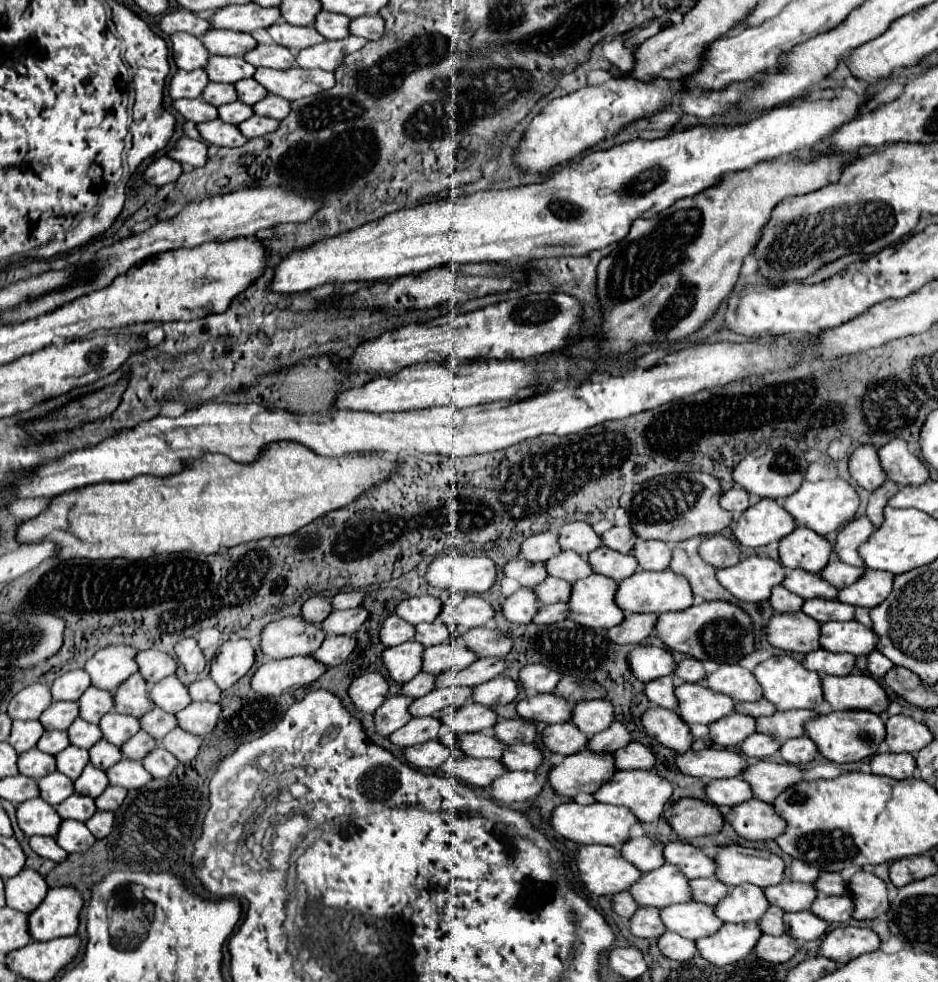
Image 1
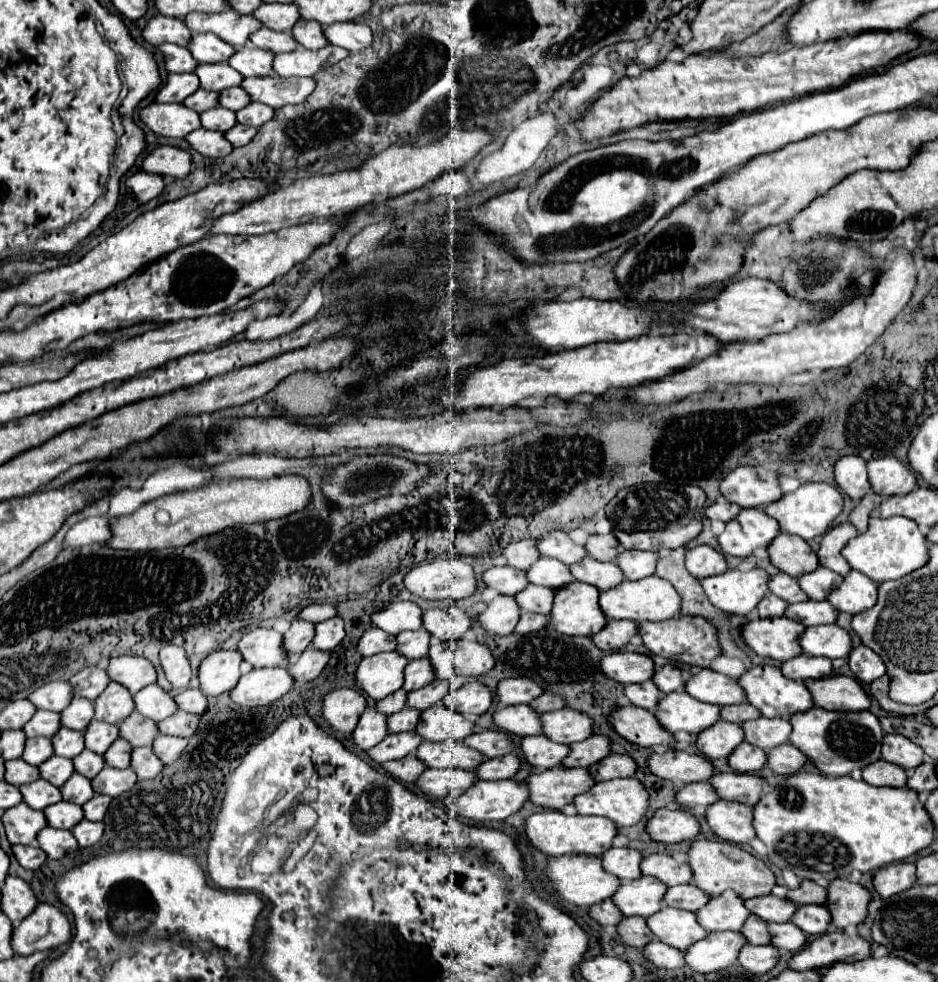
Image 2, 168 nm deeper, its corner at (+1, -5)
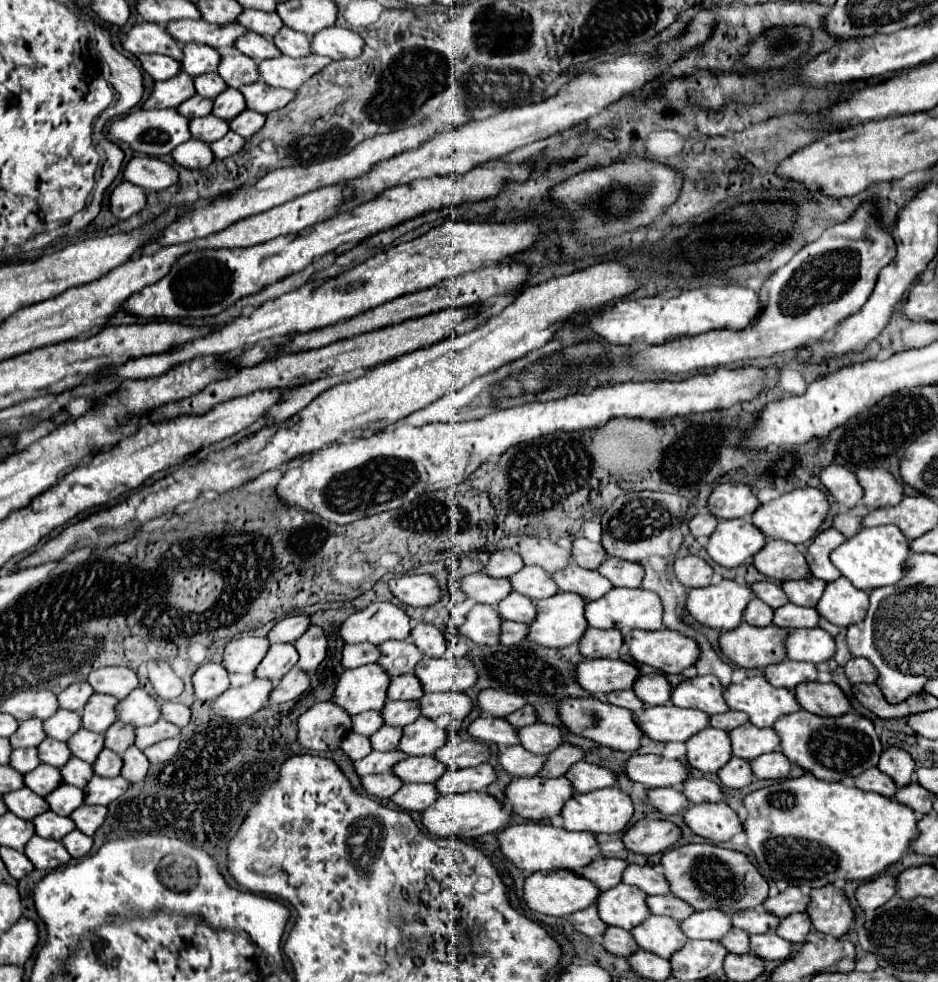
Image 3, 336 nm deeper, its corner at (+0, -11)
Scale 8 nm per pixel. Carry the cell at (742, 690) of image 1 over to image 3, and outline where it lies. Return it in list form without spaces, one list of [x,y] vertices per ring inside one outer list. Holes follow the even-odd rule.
[[[699,675],[693,679],[685,679],[673,689],[671,701],[677,707],[691,707],[705,711],[709,715],[727,713],[729,705],[723,697],[723,685],[715,675]]]

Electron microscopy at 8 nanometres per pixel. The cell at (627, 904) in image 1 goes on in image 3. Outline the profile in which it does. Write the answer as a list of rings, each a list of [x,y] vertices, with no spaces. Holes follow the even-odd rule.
[[[591,905],[591,907],[583,909],[583,911],[577,911],[577,913],[573,915],[573,927],[575,927],[577,931],[581,931],[583,935],[587,935],[587,937],[603,935],[605,929],[607,929],[607,925],[601,921],[595,905]]]

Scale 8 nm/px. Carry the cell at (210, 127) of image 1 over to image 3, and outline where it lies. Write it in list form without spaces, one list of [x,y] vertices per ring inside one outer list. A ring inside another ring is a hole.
[[[191,139],[191,141],[175,147],[173,159],[175,159],[175,163],[189,167],[189,169],[203,169],[215,161],[211,147],[199,139]]]

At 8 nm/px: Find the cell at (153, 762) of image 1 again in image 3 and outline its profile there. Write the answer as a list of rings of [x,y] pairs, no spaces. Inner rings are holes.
[[[131,745],[131,749],[127,749],[123,755],[123,777],[129,781],[129,783],[139,783],[147,777],[147,771],[149,771],[149,761],[145,757],[145,753],[141,749],[135,749],[135,745]]]

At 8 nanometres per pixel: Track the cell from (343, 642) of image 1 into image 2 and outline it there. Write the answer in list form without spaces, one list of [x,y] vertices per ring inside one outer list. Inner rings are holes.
[[[308,647],[298,659],[288,663],[286,669],[292,675],[292,679],[296,681],[296,685],[302,685],[302,683],[316,679],[322,673],[322,669],[326,667],[328,659],[330,659],[330,653]]]

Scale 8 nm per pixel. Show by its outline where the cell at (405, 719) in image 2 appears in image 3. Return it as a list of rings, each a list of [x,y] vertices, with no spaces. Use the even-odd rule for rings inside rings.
[[[383,725],[383,727],[371,737],[371,745],[373,745],[373,749],[377,749],[377,751],[391,751],[391,749],[397,749],[401,737],[403,737],[403,727]]]

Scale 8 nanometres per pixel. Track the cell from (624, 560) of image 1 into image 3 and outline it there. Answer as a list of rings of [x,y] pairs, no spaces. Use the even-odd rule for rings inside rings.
[[[571,563],[567,569],[561,569],[553,577],[555,577],[555,583],[559,585],[559,591],[579,593],[587,601],[601,599],[605,593],[609,593],[613,589],[611,581],[607,581],[601,573],[583,569],[577,563]]]

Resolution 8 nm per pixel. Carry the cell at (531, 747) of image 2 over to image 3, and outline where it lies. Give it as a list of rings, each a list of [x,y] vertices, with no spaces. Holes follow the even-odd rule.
[[[513,745],[499,753],[499,763],[513,777],[535,777],[539,769],[543,769],[543,765],[547,763],[547,757],[535,755],[523,749],[523,745]]]

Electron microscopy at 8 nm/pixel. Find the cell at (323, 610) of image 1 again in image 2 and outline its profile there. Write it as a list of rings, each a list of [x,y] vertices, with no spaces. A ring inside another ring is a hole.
[[[294,619],[288,633],[284,633],[282,647],[294,659],[294,657],[302,655],[302,651],[308,647],[312,637],[314,637],[314,625],[300,621],[300,619]]]

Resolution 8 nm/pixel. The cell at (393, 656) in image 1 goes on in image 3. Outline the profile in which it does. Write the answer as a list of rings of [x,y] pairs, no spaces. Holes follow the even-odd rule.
[[[369,663],[357,669],[343,671],[337,681],[333,701],[347,709],[349,715],[357,715],[371,709],[383,709],[387,701],[387,687],[391,677],[379,663]]]

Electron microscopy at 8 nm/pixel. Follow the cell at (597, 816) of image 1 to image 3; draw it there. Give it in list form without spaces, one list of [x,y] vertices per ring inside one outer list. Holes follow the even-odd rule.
[[[527,821],[527,823],[511,825],[503,829],[499,833],[499,843],[501,843],[503,855],[527,873],[555,871],[555,869],[569,869],[569,871],[581,873],[591,861],[601,857],[601,847],[599,847],[599,841],[595,839],[595,833],[567,831],[541,821]]]

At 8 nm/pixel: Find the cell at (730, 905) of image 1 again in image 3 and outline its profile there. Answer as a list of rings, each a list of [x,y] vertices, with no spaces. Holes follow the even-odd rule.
[[[709,909],[709,911],[697,911],[685,921],[681,921],[681,929],[683,933],[687,933],[689,939],[719,941],[721,937],[727,935],[727,931],[733,929],[733,925],[731,925],[731,915],[719,909]]]

